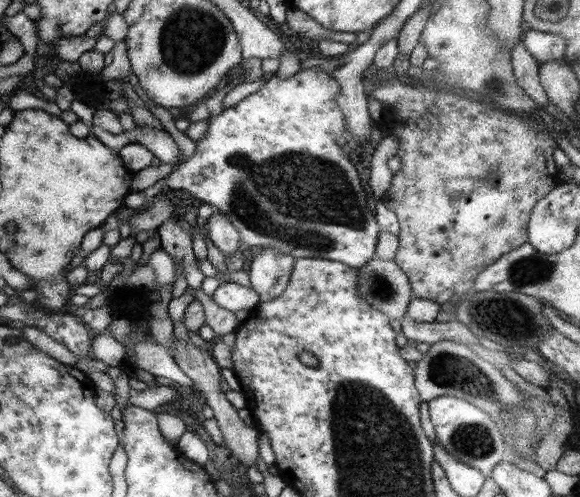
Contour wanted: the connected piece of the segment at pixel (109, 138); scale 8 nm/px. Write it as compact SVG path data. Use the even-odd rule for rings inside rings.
M93 124L88 129L99 142L105 144L106 148L115 152L121 146L125 146L125 144L139 143L148 152L151 152L153 157L160 160L160 164L175 164L180 155L177 145L175 145L173 139L163 129L155 130L155 128L151 127L139 128L139 126L134 125L131 130L123 131L118 135L108 133Z

